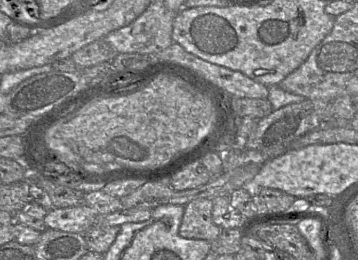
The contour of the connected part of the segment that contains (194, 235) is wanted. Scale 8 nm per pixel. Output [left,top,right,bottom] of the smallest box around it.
[179,198,222,242]

